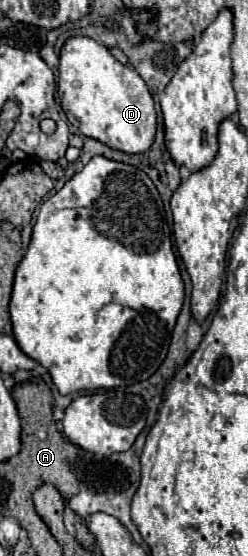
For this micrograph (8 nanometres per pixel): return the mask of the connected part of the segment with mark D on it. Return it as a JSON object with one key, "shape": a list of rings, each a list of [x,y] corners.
{"shape":[[[73,37],[61,49],[59,95],[69,123],[85,137],[123,153],[145,153],[155,143],[157,111],[153,97],[137,71],[119,63],[107,47],[89,37]]]}

